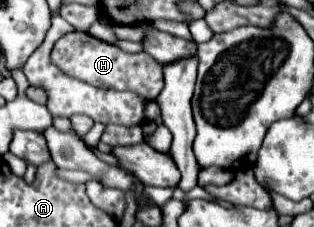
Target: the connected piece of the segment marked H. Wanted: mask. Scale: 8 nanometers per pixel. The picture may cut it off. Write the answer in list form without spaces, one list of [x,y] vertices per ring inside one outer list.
[[[70,32],[54,44],[52,64],[56,64],[64,74],[88,82],[98,88],[114,88],[114,90],[130,90],[146,100],[154,100],[164,88],[162,66],[146,52],[128,54],[114,44],[106,44],[86,32]]]

